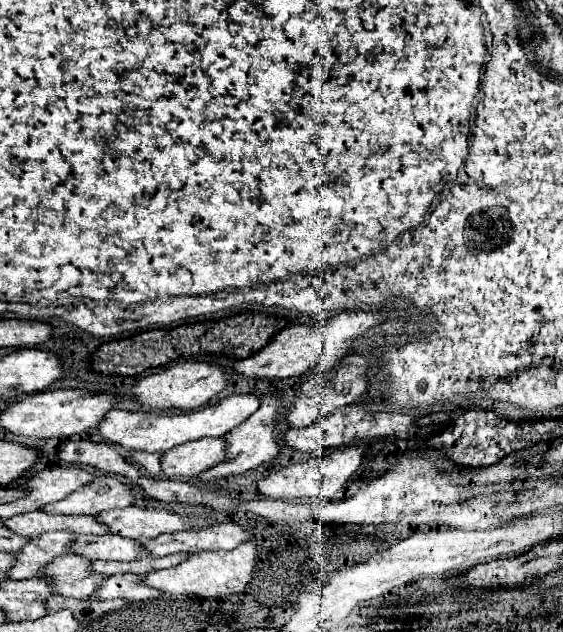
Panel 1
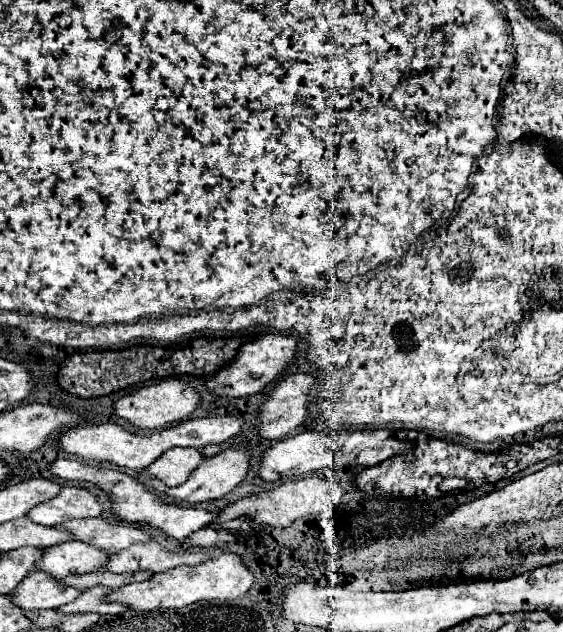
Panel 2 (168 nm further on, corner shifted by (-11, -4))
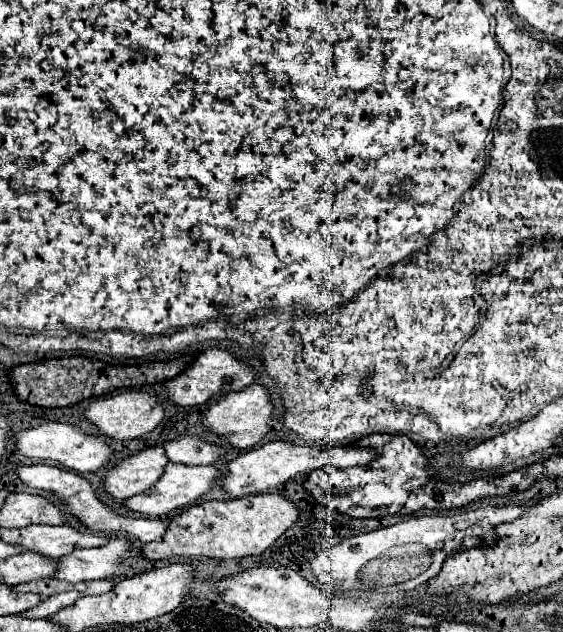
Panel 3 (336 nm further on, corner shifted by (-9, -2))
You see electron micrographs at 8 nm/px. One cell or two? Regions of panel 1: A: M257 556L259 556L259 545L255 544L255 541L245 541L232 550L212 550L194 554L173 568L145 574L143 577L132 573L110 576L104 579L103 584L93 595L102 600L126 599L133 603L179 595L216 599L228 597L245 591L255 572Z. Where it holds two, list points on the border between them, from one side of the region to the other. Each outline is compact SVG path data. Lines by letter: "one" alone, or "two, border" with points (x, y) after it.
A: two, border (143, 577), (146, 583), (160, 589), (167, 595)

